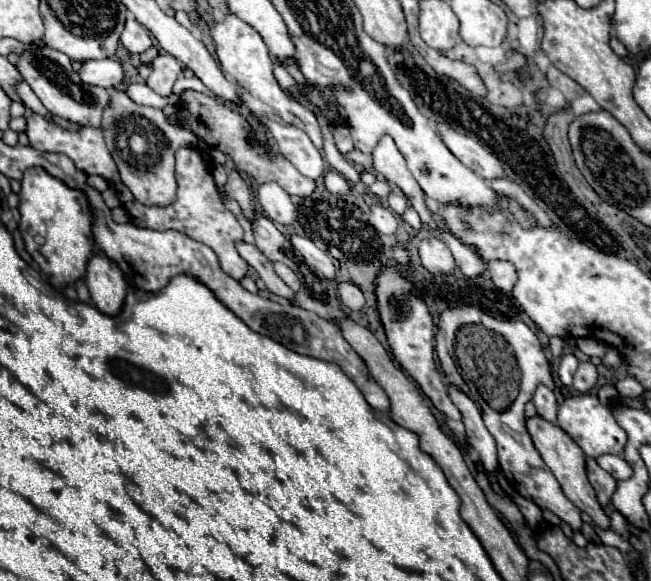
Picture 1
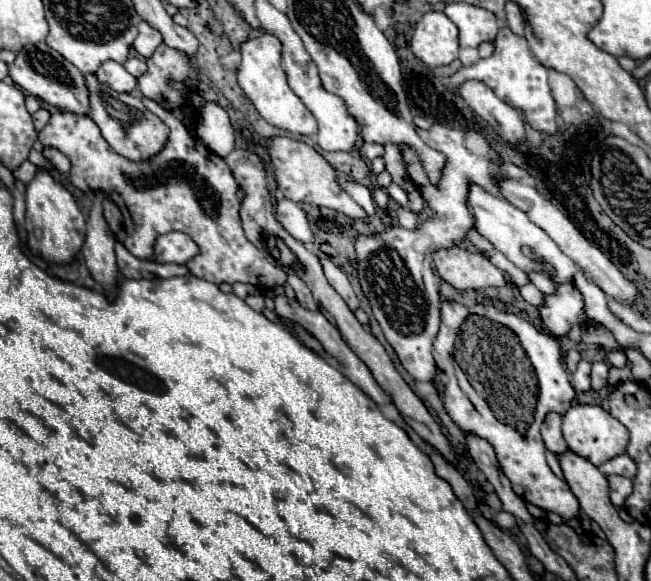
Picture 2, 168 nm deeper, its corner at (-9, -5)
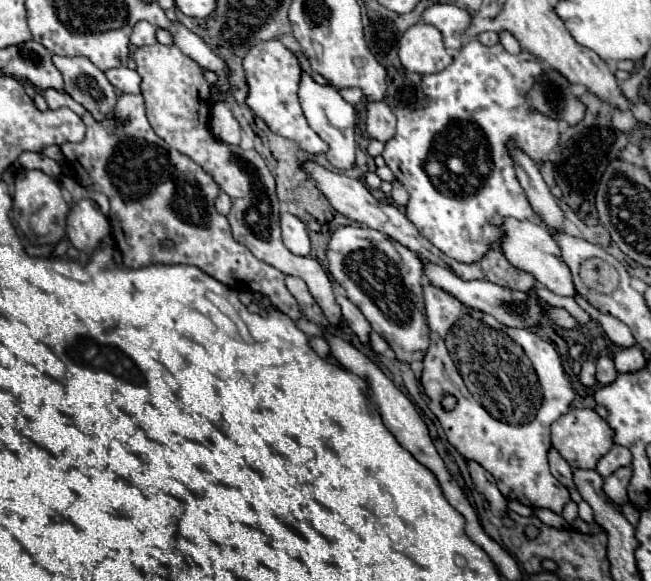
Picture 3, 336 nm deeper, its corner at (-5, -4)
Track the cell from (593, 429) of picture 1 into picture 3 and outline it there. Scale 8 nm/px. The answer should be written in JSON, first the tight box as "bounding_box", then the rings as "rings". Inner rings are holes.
{"bounding_box":[552,408,614,468],"rings":[[[572,408],[552,424],[552,446],[572,468],[596,468],[598,460],[614,446],[614,430],[592,408]]]}

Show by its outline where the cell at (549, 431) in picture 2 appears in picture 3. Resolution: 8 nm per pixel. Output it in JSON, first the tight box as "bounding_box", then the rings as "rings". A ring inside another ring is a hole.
{"bounding_box":[548,448,574,488],"rings":[[[550,448],[548,450],[548,464],[550,464],[550,472],[554,474],[554,478],[564,484],[566,488],[574,488],[574,482],[572,482],[572,468],[570,464],[560,456],[560,452],[556,448]]]}

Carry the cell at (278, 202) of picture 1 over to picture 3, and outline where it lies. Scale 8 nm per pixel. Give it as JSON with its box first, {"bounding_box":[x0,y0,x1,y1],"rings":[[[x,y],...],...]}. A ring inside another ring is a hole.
{"bounding_box":[280,212,310,256],"rings":[[[284,212],[280,216],[280,226],[282,226],[282,240],[286,248],[298,256],[306,256],[310,252],[310,238],[304,222],[294,214]]]}

